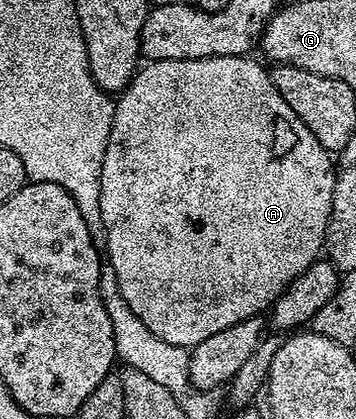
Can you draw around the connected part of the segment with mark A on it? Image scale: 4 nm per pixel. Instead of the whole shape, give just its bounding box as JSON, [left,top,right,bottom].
[100,56,336,348]

